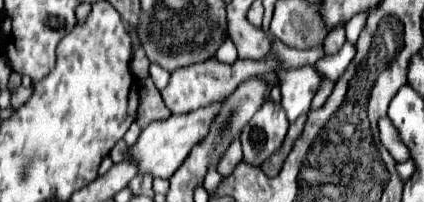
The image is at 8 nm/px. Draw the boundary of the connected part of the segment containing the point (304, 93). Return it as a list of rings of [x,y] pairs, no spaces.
[[[308,64],[300,68],[280,68],[276,74],[282,90],[282,108],[286,110],[288,120],[296,122],[300,114],[310,110],[310,102],[320,84],[320,76]]]

